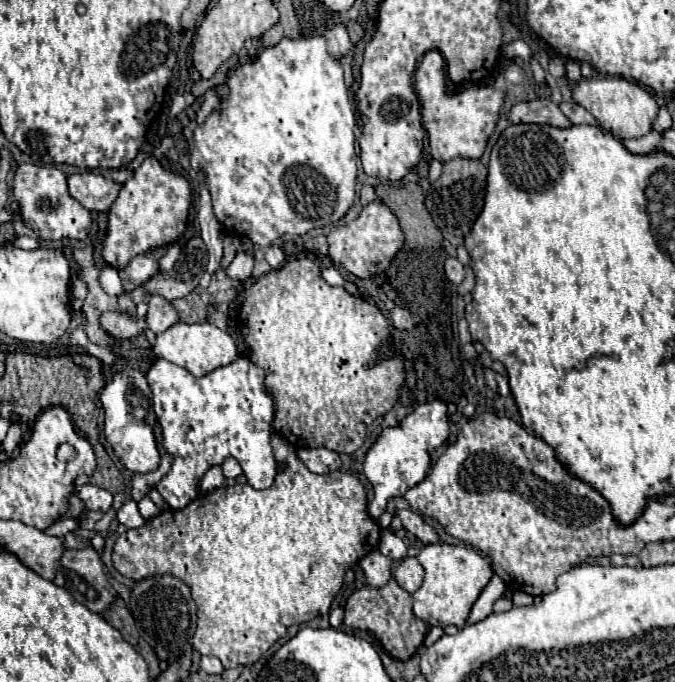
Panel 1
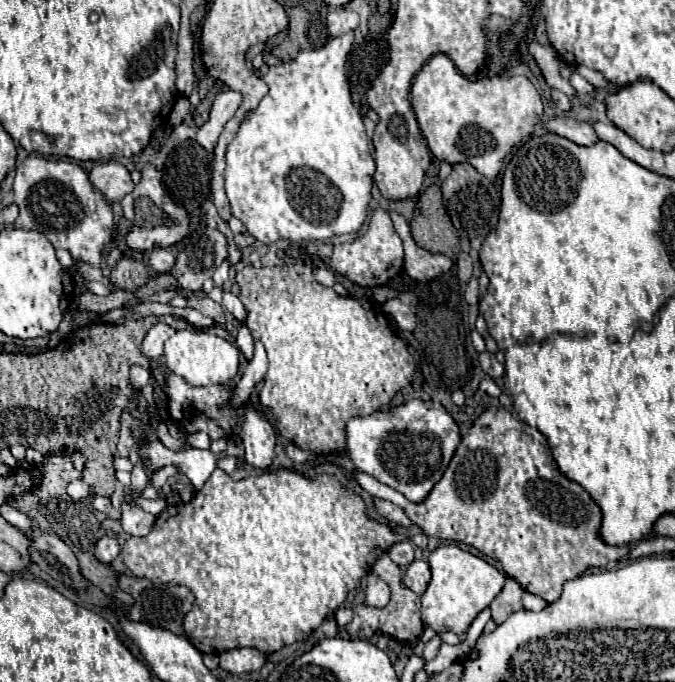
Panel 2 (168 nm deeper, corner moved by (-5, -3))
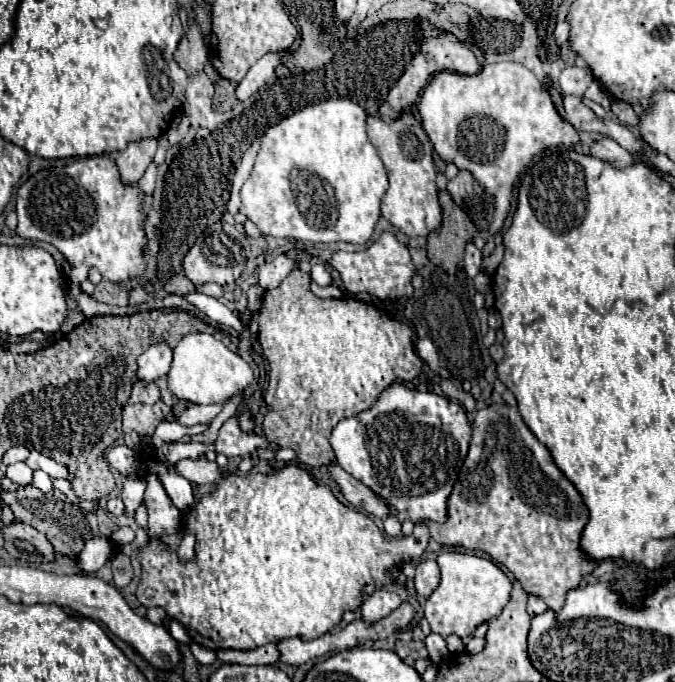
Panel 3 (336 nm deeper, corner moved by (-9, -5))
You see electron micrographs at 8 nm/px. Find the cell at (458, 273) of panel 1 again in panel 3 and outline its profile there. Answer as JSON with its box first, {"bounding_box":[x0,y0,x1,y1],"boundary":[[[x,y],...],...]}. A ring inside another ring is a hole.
{"bounding_box":[465,244,483,278],"boundary":[[[467,244],[467,248],[465,248],[465,272],[469,278],[475,278],[475,274],[481,270],[481,260],[483,260],[481,250],[477,250],[475,244]]]}

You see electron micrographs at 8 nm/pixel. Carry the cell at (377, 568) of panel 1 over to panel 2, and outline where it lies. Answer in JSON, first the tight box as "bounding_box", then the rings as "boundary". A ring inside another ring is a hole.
{"bounding_box":[365,572,389,608],"boundary":[[[373,572],[367,576],[365,604],[373,606],[373,608],[383,608],[389,604],[389,586],[379,576],[375,576]]]}

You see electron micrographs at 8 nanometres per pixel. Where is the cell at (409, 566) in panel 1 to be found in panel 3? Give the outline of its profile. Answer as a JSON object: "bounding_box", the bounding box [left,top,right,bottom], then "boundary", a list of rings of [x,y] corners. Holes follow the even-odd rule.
{"bounding_box":[415,560,439,596],"boundary":[[[421,560],[415,574],[415,590],[419,596],[429,596],[439,586],[439,566],[435,560]]]}

